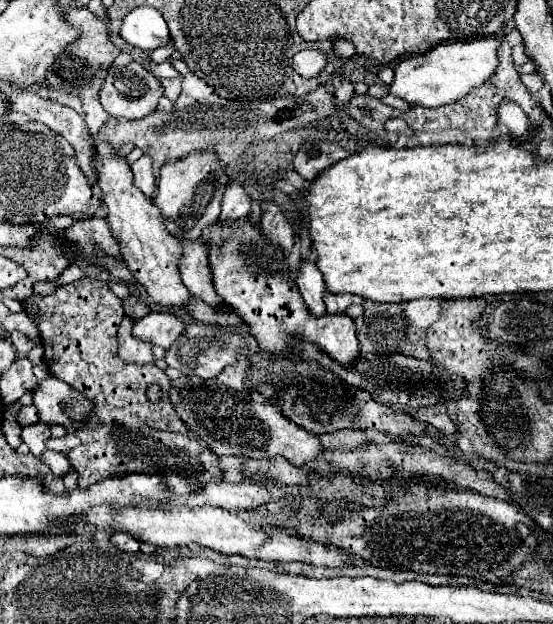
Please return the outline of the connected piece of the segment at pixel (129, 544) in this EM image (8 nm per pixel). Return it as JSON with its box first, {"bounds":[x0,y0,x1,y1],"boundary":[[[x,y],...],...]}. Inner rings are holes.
{"bounds":[110,533,140,553],"boundary":[[[112,533],[110,535],[110,543],[114,545],[114,547],[118,547],[120,551],[126,551],[126,553],[138,553],[140,551],[140,543],[132,537],[132,535],[128,535],[128,533]]]}

